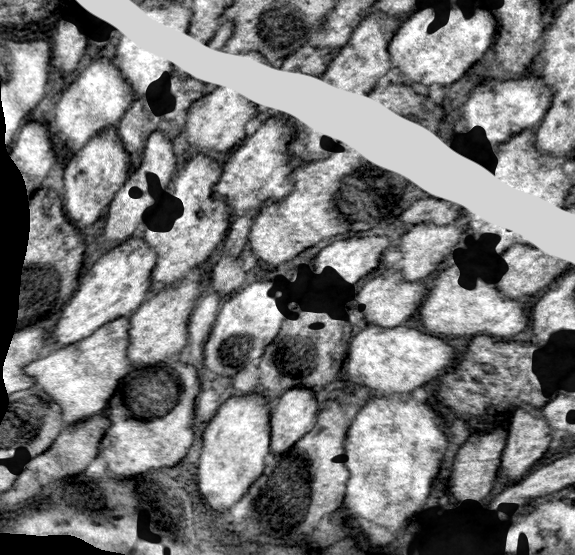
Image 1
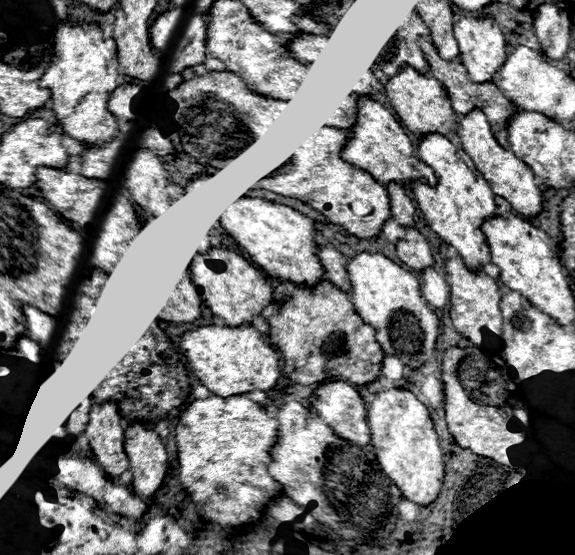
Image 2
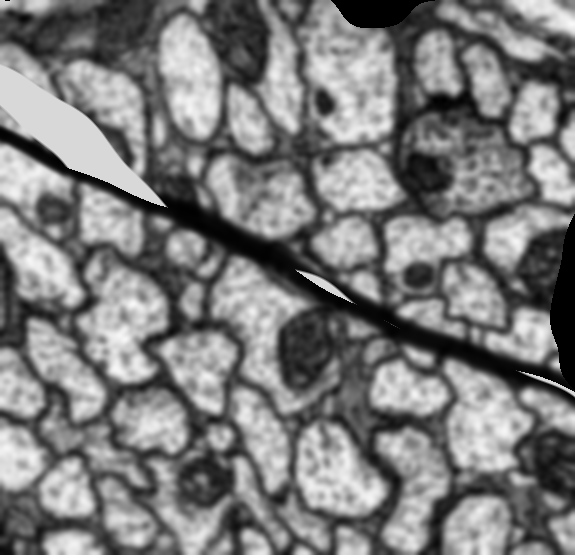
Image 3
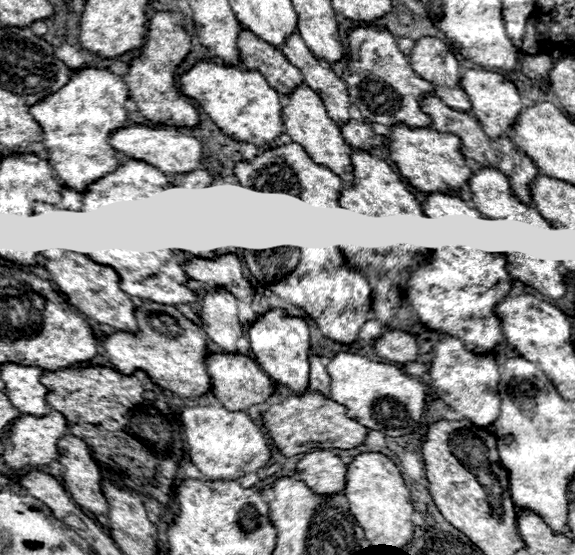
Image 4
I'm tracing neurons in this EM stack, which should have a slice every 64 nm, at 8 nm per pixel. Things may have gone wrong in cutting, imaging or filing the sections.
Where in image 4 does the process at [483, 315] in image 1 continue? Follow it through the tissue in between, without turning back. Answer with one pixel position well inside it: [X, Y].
[173, 351]

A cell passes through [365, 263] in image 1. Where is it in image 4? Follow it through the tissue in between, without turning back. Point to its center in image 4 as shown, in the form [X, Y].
[284, 348]

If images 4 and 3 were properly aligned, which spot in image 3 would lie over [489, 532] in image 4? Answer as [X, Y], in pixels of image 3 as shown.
[81, 76]

